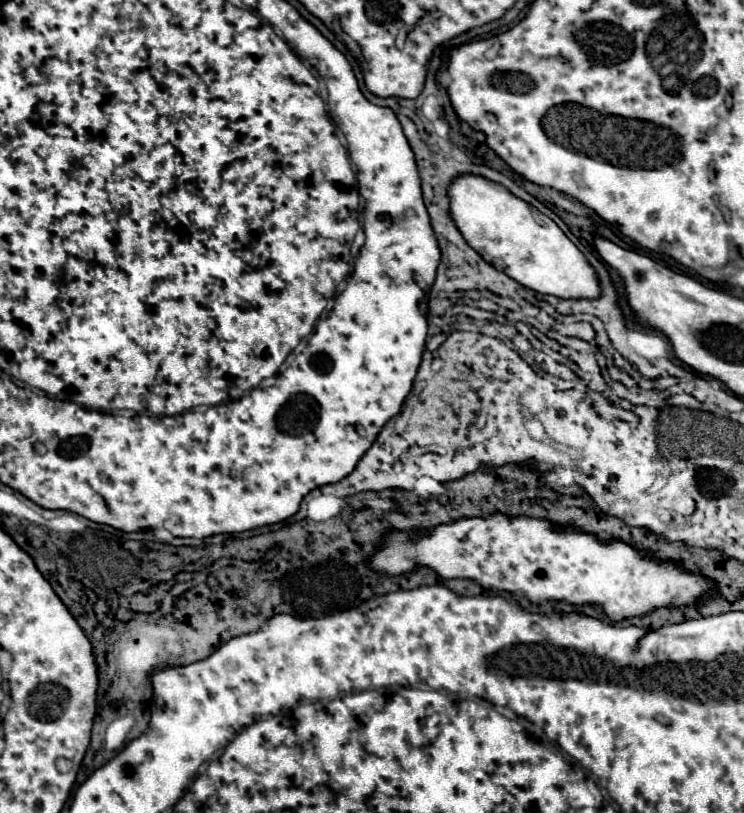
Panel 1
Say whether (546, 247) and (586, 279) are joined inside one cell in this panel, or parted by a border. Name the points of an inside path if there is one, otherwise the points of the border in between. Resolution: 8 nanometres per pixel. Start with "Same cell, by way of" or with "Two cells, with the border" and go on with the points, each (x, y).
Same cell, by way of (563, 265)

